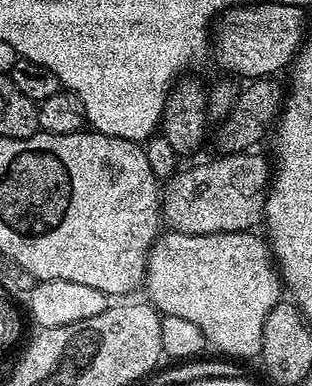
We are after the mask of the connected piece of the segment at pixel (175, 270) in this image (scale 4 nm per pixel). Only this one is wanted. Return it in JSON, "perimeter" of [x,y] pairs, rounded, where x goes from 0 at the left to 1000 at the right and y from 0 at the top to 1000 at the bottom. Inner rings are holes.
{"perimeter":[[[558,593],[538,601],[538,609],[532,601],[500,622],[471,668],[468,772],[513,811],[619,832],[619,842],[631,842],[663,876],[667,891],[702,909],[728,909],[734,927],[827,933],[856,811],[885,790],[894,767],[881,764],[913,754],[910,736],[888,720],[888,684],[862,658],[859,622],[843,614],[827,619],[814,596],[683,604],[647,614]]]}

